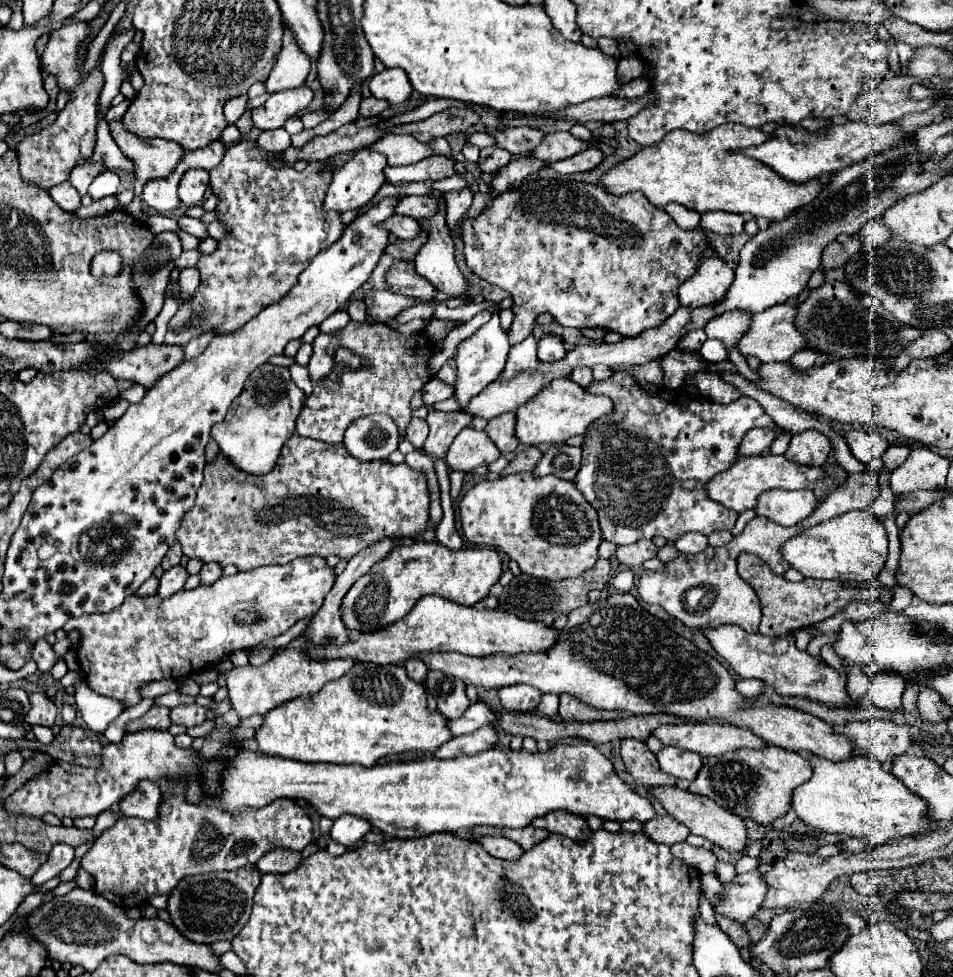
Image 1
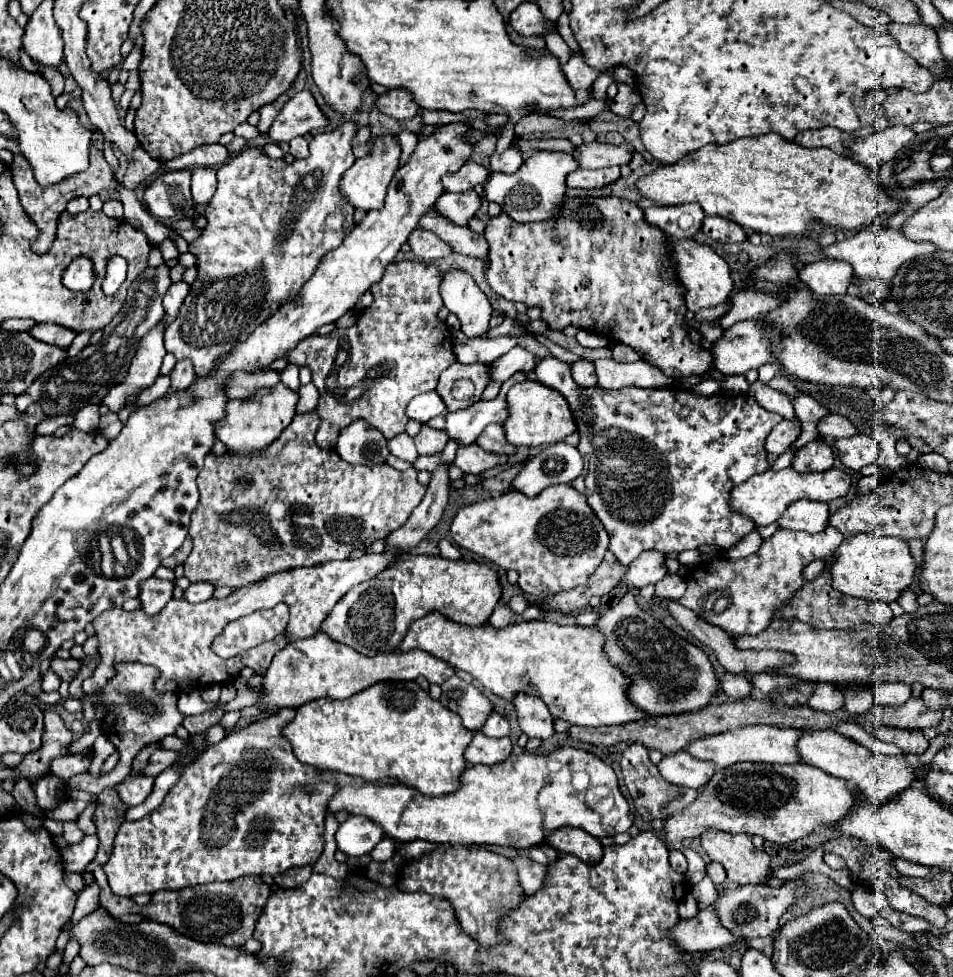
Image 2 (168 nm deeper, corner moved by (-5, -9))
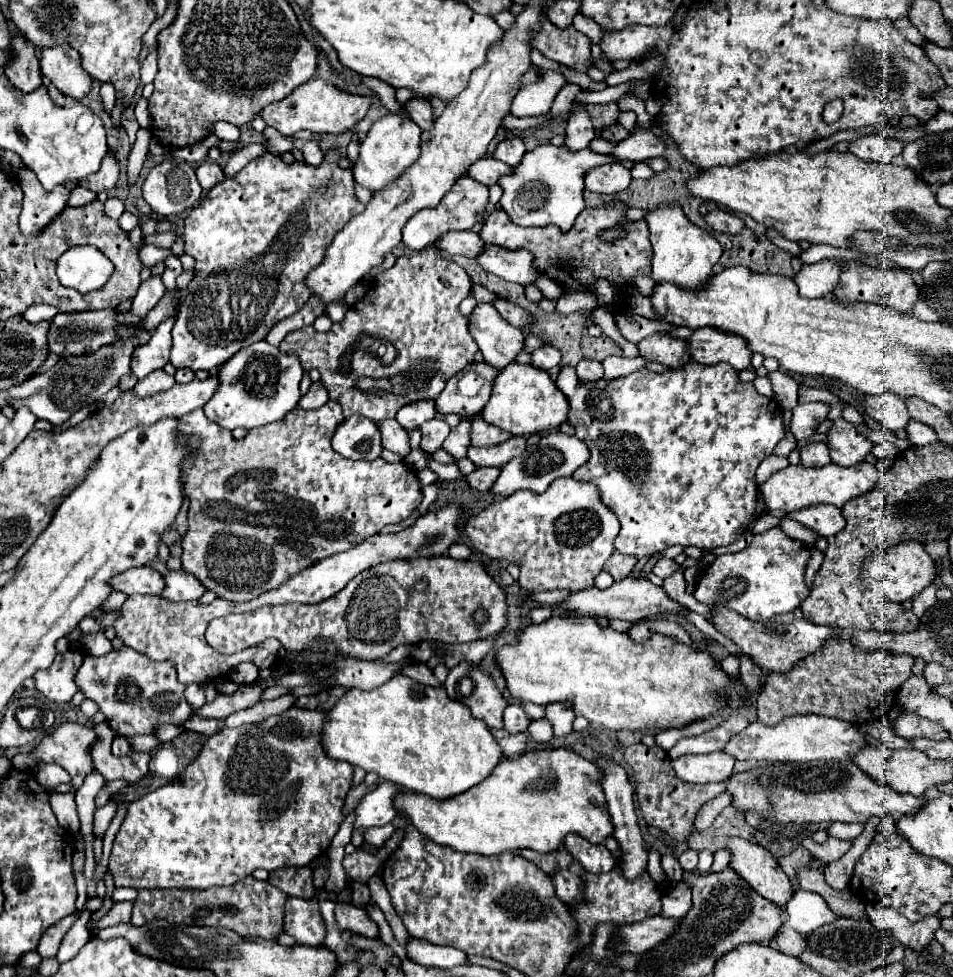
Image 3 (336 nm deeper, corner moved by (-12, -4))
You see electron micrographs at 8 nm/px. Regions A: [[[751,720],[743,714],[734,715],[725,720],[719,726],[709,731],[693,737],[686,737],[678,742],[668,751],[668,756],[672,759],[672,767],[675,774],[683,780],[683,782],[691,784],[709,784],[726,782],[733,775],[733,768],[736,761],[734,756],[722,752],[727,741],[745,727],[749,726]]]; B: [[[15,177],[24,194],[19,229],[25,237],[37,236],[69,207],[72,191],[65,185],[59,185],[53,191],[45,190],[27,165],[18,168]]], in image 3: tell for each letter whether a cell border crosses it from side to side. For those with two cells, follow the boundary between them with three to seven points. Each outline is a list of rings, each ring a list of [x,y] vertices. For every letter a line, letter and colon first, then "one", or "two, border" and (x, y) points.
A: two, border (721, 751), (684, 753), (672, 759)
B: one

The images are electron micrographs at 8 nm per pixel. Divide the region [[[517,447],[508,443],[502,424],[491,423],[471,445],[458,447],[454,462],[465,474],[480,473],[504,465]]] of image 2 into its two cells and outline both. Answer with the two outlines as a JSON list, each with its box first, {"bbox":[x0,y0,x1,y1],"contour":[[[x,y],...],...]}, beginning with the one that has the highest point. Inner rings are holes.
[{"bbox":[475,423,517,456],"contour":[[[491,423],[484,428],[475,441],[476,444],[491,453],[504,454],[511,456],[517,449],[511,443],[508,443],[505,437],[504,428],[502,424]]]},{"bbox":[453,442,508,475],"contour":[[[474,442],[471,445],[458,447],[453,463],[465,474],[479,475],[496,465],[504,465],[508,458],[504,454],[491,453],[481,449]]]}]

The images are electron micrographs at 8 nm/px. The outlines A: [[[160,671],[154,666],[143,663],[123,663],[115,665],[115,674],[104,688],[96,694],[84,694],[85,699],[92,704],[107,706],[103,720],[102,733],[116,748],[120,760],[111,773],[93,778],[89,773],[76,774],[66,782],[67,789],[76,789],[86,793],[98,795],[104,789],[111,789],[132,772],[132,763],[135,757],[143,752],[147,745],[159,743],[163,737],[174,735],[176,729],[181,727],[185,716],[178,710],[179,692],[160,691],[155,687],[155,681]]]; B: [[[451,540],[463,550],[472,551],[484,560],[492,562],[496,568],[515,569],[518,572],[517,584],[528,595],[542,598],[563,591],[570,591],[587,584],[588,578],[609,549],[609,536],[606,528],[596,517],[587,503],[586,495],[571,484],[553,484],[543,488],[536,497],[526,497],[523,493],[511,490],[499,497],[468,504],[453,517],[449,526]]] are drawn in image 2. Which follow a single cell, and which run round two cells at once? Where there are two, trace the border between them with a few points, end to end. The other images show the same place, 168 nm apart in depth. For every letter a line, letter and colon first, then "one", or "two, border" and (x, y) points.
A: one
B: one

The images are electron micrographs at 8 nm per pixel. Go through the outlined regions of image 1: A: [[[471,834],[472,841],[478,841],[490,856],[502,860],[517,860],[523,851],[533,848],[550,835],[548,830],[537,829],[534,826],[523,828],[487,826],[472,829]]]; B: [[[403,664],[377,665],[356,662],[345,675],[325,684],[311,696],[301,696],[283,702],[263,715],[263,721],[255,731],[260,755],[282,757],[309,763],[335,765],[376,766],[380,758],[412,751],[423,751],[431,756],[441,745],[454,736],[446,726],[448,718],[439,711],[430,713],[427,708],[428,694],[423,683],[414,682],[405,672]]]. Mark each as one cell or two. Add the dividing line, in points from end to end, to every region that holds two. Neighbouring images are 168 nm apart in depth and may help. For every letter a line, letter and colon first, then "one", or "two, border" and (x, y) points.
A: two, border (478, 841), (484, 835), (502, 835), (513, 839), (524, 850)
B: one

